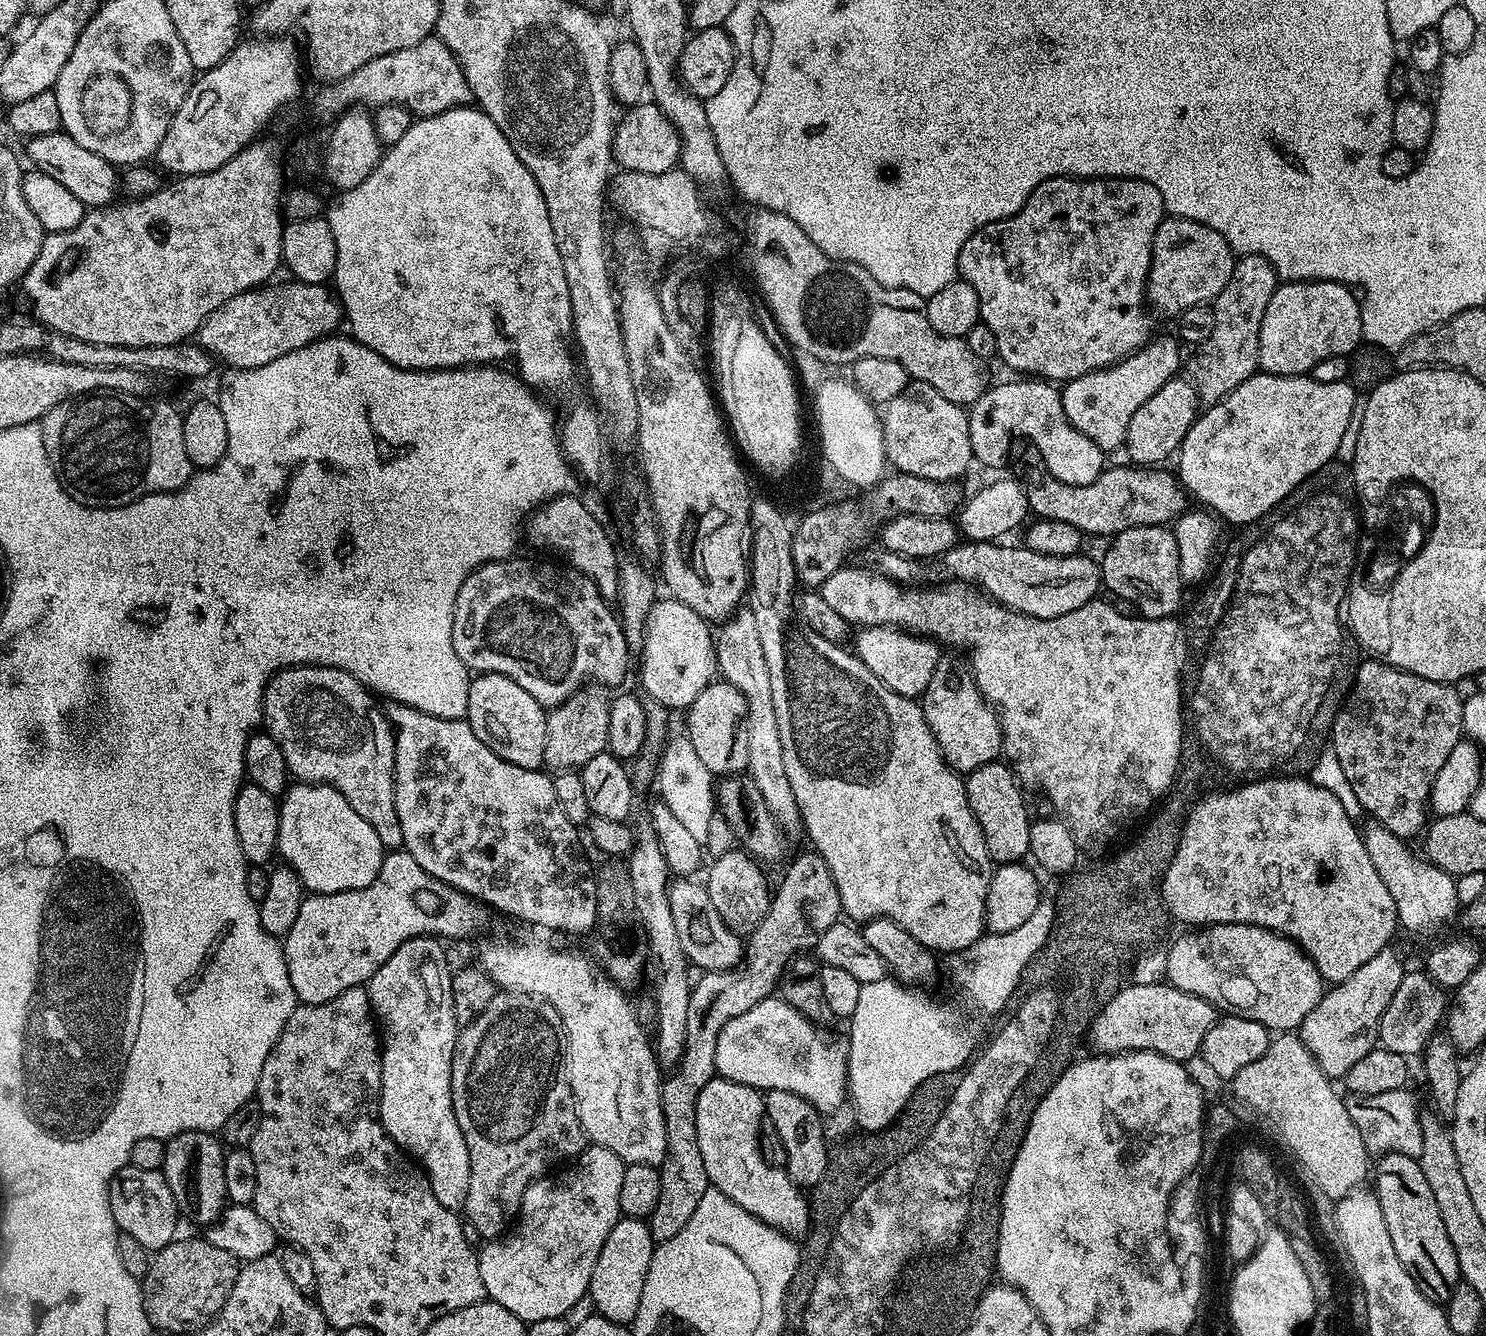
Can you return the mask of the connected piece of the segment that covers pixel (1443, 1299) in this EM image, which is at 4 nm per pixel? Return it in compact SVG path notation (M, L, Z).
M1391 1152L1379 1157L1377 1164L1380 1165L1374 1168L1374 1191L1386 1217L1390 1242L1394 1242L1394 1254L1398 1254L1398 1262L1408 1268L1418 1290L1422 1290L1430 1302L1447 1305L1450 1294L1454 1294L1456 1285L1461 1283L1458 1258L1454 1246L1450 1246L1446 1226L1442 1226L1438 1202L1434 1202L1434 1194L1422 1175L1420 1161L1414 1156Z

